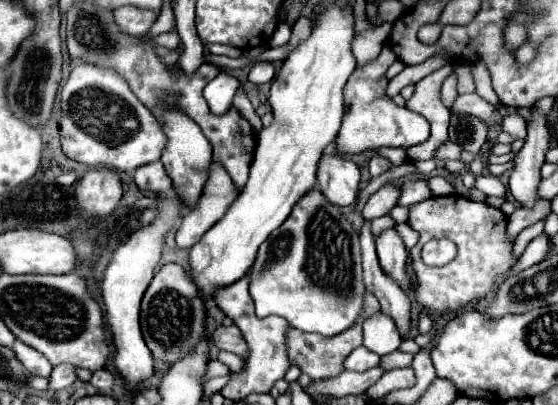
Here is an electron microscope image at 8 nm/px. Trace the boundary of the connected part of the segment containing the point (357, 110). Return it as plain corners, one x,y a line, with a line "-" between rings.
384,46
376,60
372,60
370,64
362,66
362,68
356,68
356,72
352,72
352,76
348,78
348,82
344,86
344,108
346,108
344,122
336,136
340,152
358,154
358,152
372,150
378,146
412,148
412,146
424,144
428,140
428,136
430,136
428,120
422,118
420,114
410,112
404,106
396,106
392,102
392,98
388,98
384,94
386,84
388,84
384,72
388,70
388,66
392,62
396,62
396,54
392,52
390,46

